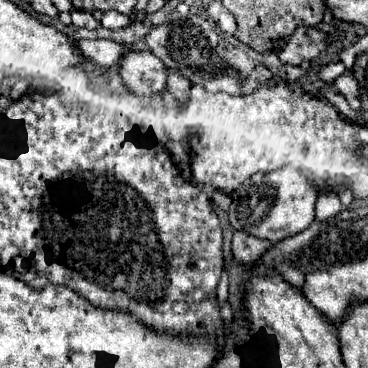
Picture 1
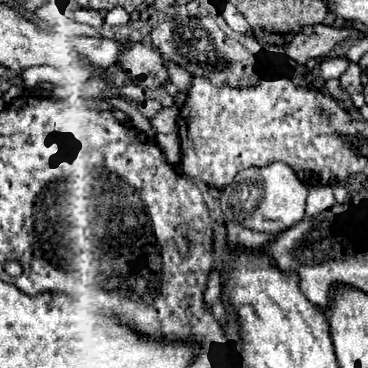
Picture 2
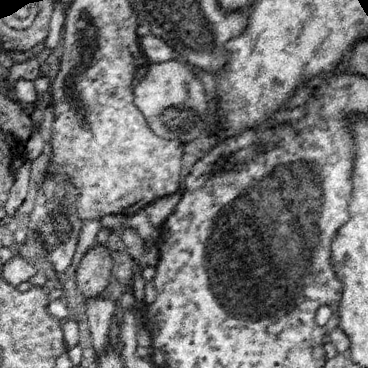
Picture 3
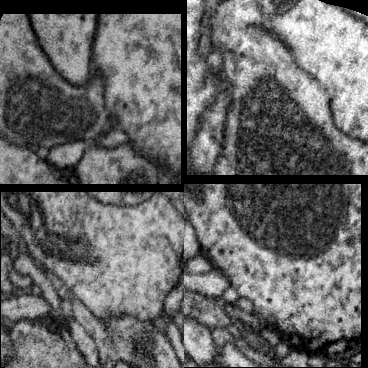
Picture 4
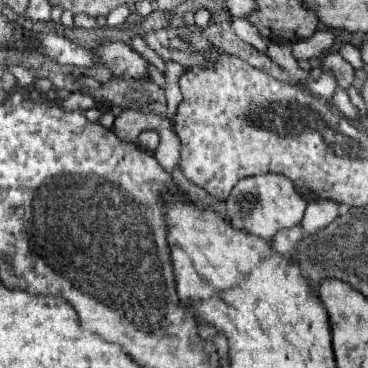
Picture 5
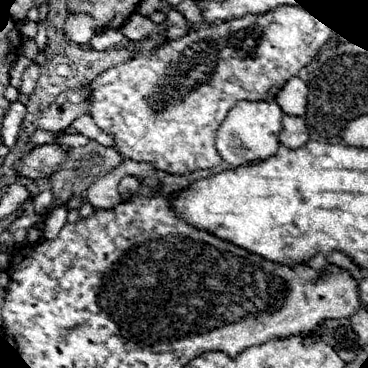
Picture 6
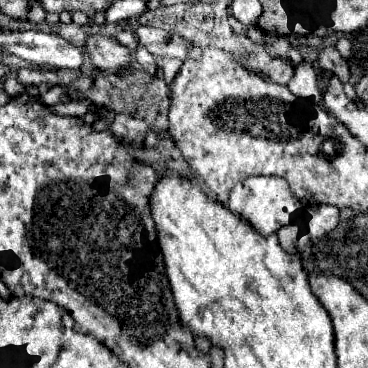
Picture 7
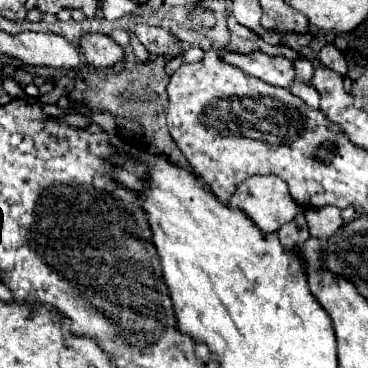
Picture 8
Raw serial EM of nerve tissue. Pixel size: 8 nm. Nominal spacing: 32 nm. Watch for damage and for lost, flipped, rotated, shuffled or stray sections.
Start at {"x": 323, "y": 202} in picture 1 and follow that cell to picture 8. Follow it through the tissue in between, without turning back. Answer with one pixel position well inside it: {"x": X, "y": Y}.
{"x": 324, "y": 223}

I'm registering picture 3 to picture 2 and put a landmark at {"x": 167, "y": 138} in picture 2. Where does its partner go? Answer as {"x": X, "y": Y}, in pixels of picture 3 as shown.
{"x": 152, "y": 214}

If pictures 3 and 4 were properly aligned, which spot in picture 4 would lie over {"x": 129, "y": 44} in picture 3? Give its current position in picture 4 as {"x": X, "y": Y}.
{"x": 44, "y": 174}

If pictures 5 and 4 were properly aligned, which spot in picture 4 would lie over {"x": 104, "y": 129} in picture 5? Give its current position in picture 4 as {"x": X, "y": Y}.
{"x": 241, "y": 286}

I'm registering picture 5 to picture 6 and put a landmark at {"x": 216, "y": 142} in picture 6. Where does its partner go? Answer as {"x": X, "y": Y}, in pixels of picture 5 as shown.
{"x": 237, "y": 184}

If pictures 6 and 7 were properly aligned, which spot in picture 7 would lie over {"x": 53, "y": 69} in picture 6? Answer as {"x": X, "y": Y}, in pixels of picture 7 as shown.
{"x": 195, "y": 10}

